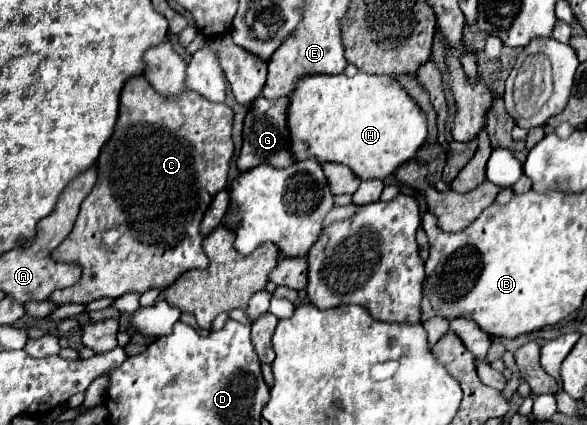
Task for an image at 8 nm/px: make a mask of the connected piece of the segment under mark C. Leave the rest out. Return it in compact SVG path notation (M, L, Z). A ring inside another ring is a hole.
M133 77L125 83L123 91L121 91L121 105L119 105L119 119L117 119L117 125L115 125L115 133L113 133L113 139L111 139L111 145L117 145L115 151L111 151L111 161L107 163L107 145L101 149L101 155L97 159L97 181L95 181L95 187L91 189L89 197L83 199L81 203L81 209L79 209L79 215L77 215L77 221L73 225L73 231L67 235L67 239L55 247L51 251L51 259L57 259L57 261L65 261L65 263L75 263L83 269L83 275L81 279L73 285L73 287L67 287L67 289L61 289L61 291L55 291L51 295L51 301L55 301L57 305L67 305L67 303L91 303L91 301L97 301L101 297L111 297L111 299L117 299L125 293L145 293L149 291L151 287L153 289L167 289L169 285L173 285L173 281L177 281L185 271L189 269L205 269L209 265L209 259L207 255L203 253L203 235L199 231L201 227L201 221L203 221L203 215L207 213L213 197L225 189L227 185L227 173L229 173L229 163L231 163L231 157L233 157L233 139L231 139L231 123L233 123L233 111L225 105L225 103L211 103L207 101L205 97L201 97L199 93L195 91L185 91L181 97L177 99L165 99L161 97L149 83L145 77Z

